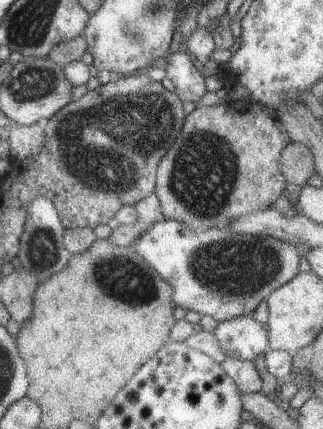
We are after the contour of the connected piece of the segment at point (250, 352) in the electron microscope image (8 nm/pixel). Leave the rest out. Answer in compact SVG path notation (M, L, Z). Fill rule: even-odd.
M251 315L217 322L217 326L212 332L226 357L252 362L257 355L264 354L269 349L267 329L263 324L254 320Z

